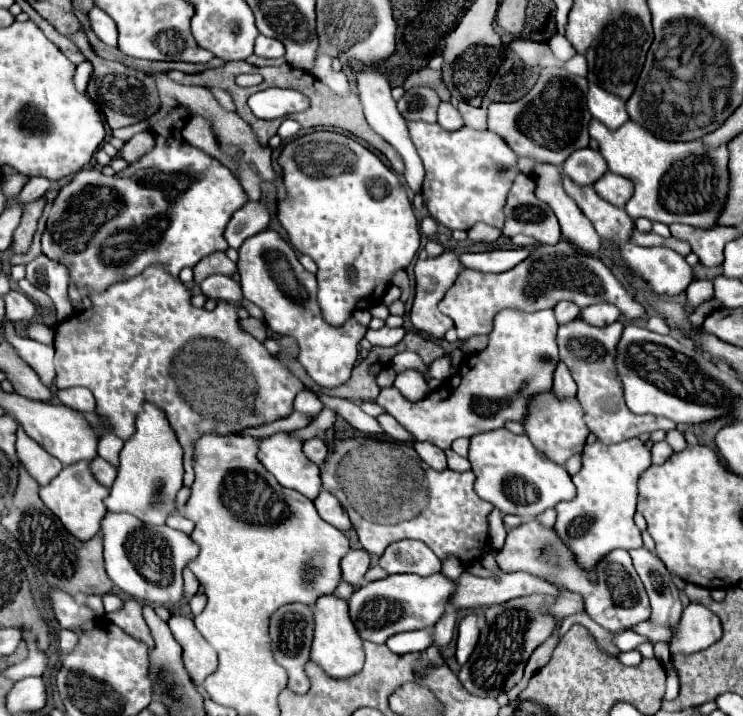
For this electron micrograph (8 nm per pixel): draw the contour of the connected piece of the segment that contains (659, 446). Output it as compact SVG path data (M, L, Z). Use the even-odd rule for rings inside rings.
M666 440L656 442L656 444L652 446L652 462L654 462L654 464L664 464L664 460L668 460L672 454L674 454L674 452L672 452L672 448L670 448L670 444L668 444Z

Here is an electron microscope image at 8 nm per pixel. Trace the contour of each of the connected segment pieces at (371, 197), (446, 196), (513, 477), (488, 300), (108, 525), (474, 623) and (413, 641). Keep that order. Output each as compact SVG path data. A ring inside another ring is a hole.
M312 132L312 134L306 134L306 136L298 138L298 140L288 142L280 152L278 164L282 168L282 180L284 180L284 188L286 188L286 198L278 202L278 218L284 226L284 230L288 232L288 240L294 246L294 250L298 250L300 254L310 256L318 264L318 274L316 274L318 276L318 304L320 304L324 320L332 326L342 326L352 316L354 310L366 310L366 308L372 308L372 306L380 304L382 296L388 290L388 284L390 284L392 276L398 270L404 270L412 262L412 258L416 256L416 252L420 248L420 230L418 230L418 220L412 212L412 204L410 204L410 200L406 196L406 190L400 184L398 176L390 168L386 168L376 154L372 154L368 148L364 148L356 140L352 140L348 136L342 136L342 134L336 134L336 132ZM350 270L356 272L356 278L352 278L348 274Z
M408 120L406 124L426 168L422 194L430 216L450 230L470 230L476 222L502 228L506 196L520 172L518 156L512 148L490 130L480 132L464 126L456 132L448 132L440 128L440 124L422 120Z
M506 428L476 434L470 438L468 460L476 474L478 496L492 502L502 514L536 518L558 502L572 500L572 496L576 496L576 486L572 484L566 468L538 452L526 434L518 436Z
M560 240L556 246L536 246L536 250L524 262L502 274L484 274L464 268L456 282L448 288L438 308L442 314L454 320L458 340L468 340L470 336L488 334L492 330L494 316L504 308L536 312L554 308L560 300L570 300L580 308L596 302L610 302L618 306L620 312L630 320L648 318L644 306L624 290L624 286L596 256L578 250L576 246L568 244L568 240Z
M108 512L102 520L104 562L110 580L128 596L148 602L172 606L184 600L182 570L196 558L198 548L190 536L168 526L150 526L130 514Z
M468 614L462 618L458 626L458 642L456 642L456 660L460 666L466 664L466 660L474 652L480 636L480 626L482 626L482 618L478 614Z
M430 628L424 630L412 630L412 632L400 632L398 636L388 638L386 646L394 654L408 654L408 652L420 652L432 644Z

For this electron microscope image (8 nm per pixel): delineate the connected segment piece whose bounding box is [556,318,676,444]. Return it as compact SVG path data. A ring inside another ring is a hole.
M580 318L570 320L568 324L562 324L558 328L558 348L560 348L560 360L568 364L576 384L578 384L578 402L582 404L586 416L586 424L590 432L596 434L596 438L604 444L616 444L628 438L636 438L642 432L654 432L658 428L662 430L674 430L676 424L666 418L656 418L656 416L638 416L628 410L624 396L622 396L622 386L614 368L614 356L616 356L616 344L622 336L622 322L608 324L604 328L596 328Z

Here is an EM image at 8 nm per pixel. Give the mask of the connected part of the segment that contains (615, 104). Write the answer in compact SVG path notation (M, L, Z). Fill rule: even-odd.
M590 84L588 90L588 110L610 130L620 128L624 122L630 120L626 112L626 100L620 96L612 96L610 92L604 92L596 84Z

